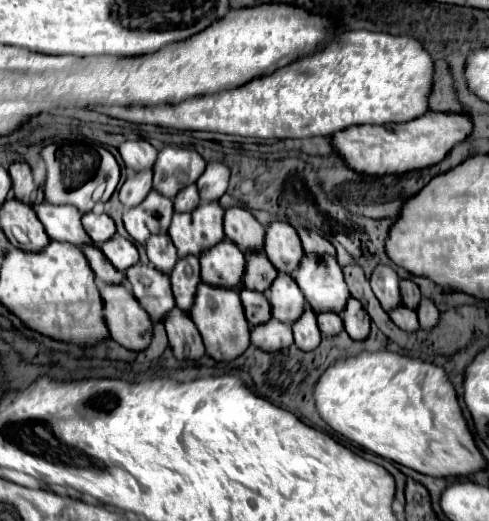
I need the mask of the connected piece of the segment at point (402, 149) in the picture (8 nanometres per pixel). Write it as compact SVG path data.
M426 112L406 124L382 124L382 126L352 126L332 136L336 152L346 160L346 164L364 174L402 174L408 170L420 170L438 164L454 144L462 142L472 130L470 118L466 114L440 114Z

